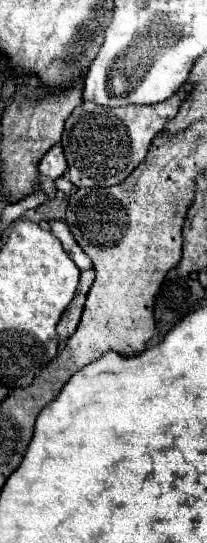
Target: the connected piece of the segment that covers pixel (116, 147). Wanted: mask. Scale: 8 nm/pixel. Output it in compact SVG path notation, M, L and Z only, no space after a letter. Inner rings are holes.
M187 86L175 92L169 100L151 106L121 106L103 108L93 102L83 102L67 118L63 132L63 150L69 164L69 180L81 188L115 186L123 182L147 156L149 144L157 132L161 132L169 120L175 118L183 100L191 94Z

